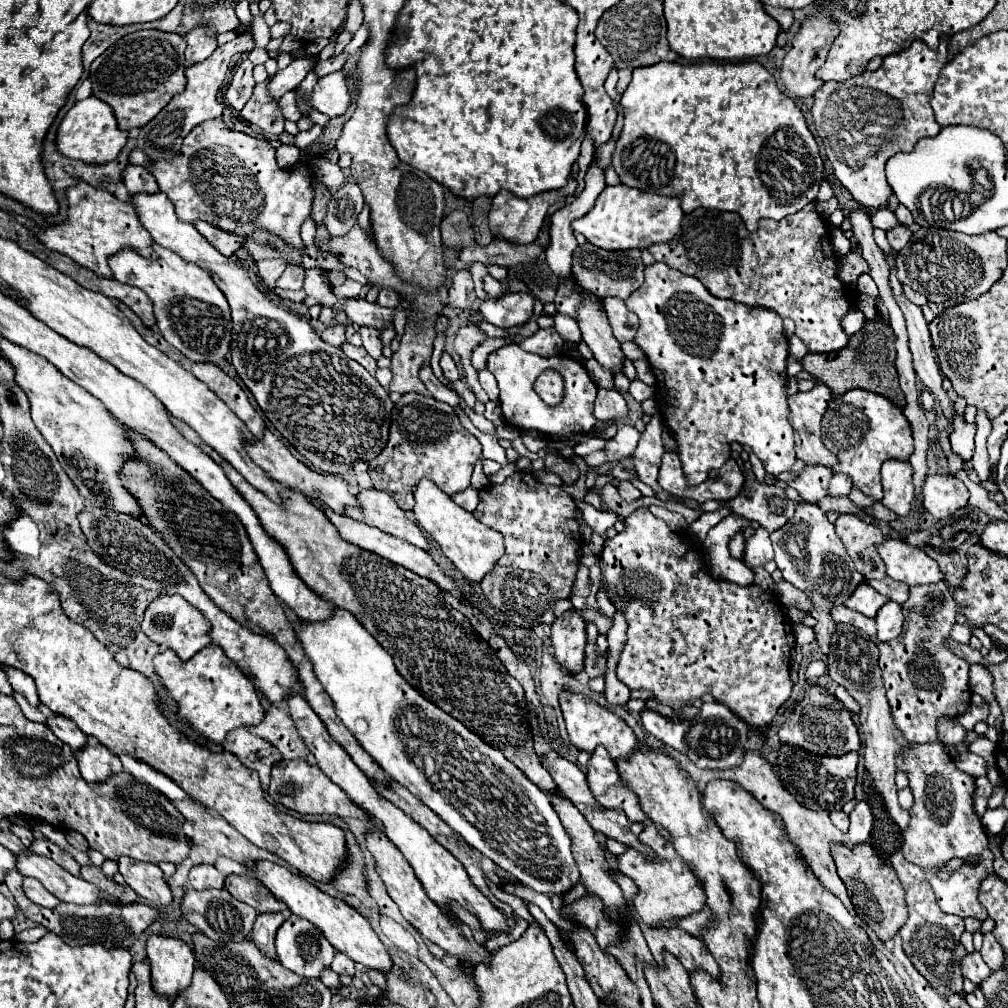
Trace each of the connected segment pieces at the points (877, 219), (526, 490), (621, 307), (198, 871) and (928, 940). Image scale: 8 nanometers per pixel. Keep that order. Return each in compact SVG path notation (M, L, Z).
M870 208L868 212L870 212L870 220L872 220L872 226L874 226L874 228L890 230L890 228L898 226L894 212L892 212L892 210L888 210L888 208L876 208L876 210L874 210L874 208Z
M514 472L510 478L506 478L504 484L490 484L480 490L480 504L474 510L474 516L488 528L498 530L506 542L504 556L496 562L492 572L484 576L480 588L484 596L490 600L490 604L502 610L504 614L508 614L516 626L534 628L538 624L552 624L554 602L562 598L570 598L572 584L578 570L576 552L582 546L582 538L578 534L578 522L574 520L576 510L578 508L572 496L568 496L558 486L540 484L530 472Z
M604 298L602 302L604 302L604 310L608 314L614 338L618 342L634 340L636 330L638 330L638 318L636 318L636 314L632 314L626 308L624 300L620 300L620 298Z
M208 864L194 866L190 872L190 886L194 890L206 890L206 888L224 888L224 876Z
M894 852L890 860L906 890L908 920L898 932L902 938L906 956L912 960L916 970L932 984L932 988L936 988L944 998L948 998L950 994L962 994L964 976L960 972L960 960L966 956L966 950L960 944L960 936L964 932L964 920L960 916L952 916L940 910L940 906L936 904L934 892L924 878L922 868L906 862L902 852Z

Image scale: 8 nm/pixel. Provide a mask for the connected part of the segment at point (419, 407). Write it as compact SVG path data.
M410 392L394 404L390 440L380 456L376 456L368 466L374 488L388 492L396 504L408 512L414 506L412 490L420 478L436 482L442 492L452 496L470 486L470 476L480 456L482 446L478 438L462 428L452 406L438 402L432 396Z

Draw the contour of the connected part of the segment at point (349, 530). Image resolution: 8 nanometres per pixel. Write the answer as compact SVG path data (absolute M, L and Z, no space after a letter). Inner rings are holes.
M320 506L320 508L322 508L322 512L326 514L326 518L338 528L340 536L342 536L346 542L350 542L350 544L354 544L354 546L358 546L358 548L370 550L370 552L374 552L374 554L378 554L378 556L390 560L392 564L404 566L406 570L412 570L414 574L432 580L432 582L438 584L444 592L450 592L450 594L456 596L458 600L464 598L462 592L458 590L456 582L454 582L450 576L446 576L446 574L438 568L438 564L430 558L428 552L424 552L424 550L420 550L420 548L416 548L416 546L412 546L412 544L408 544L408 542L404 542L404 540L400 540L400 538L396 538L396 536L388 536L388 534L380 532L378 528L372 528L372 526L368 526L368 524L364 524L364 522L358 522L358 520L354 520L354 518L348 518L348 516L340 516L340 514L336 514L336 512L330 512L330 508L324 508L324 506Z

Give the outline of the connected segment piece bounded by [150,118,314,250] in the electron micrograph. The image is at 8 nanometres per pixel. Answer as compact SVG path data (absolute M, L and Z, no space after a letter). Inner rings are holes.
M220 118L198 124L184 138L180 156L156 160L150 168L160 192L172 200L182 222L206 220L234 234L270 230L298 250L304 250L300 226L310 214L314 194L308 170L304 166L298 172L282 172L276 166L276 150L268 140L230 130Z

